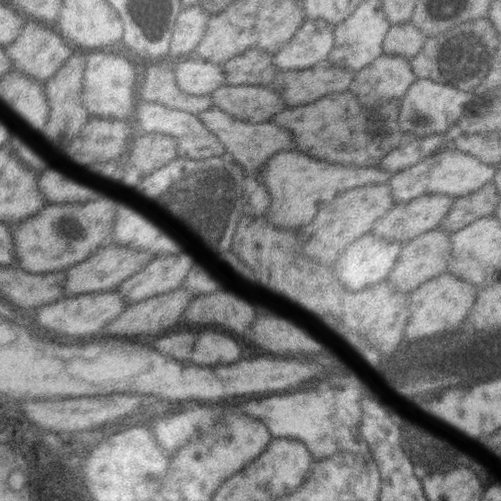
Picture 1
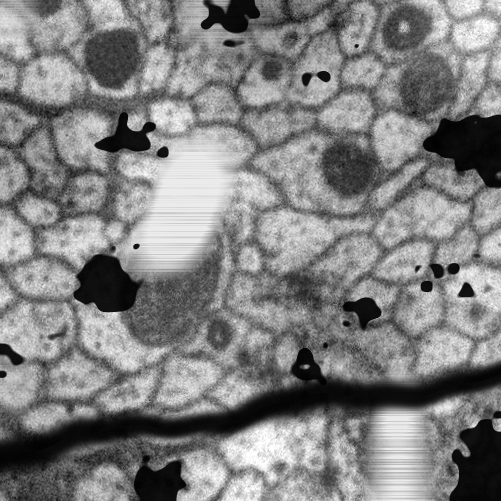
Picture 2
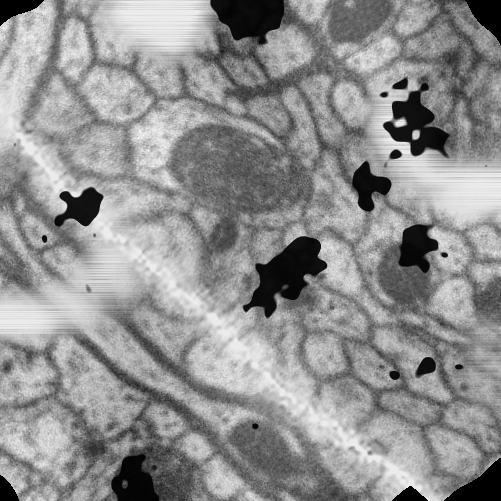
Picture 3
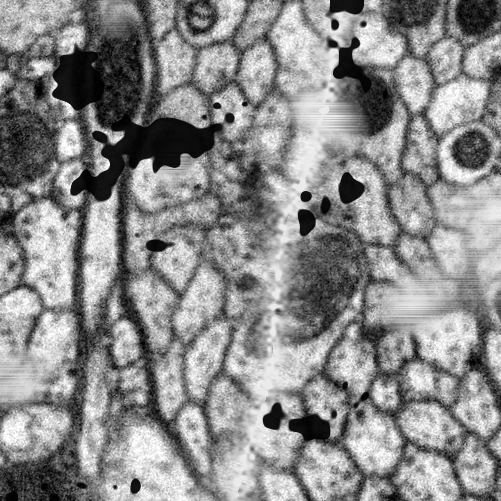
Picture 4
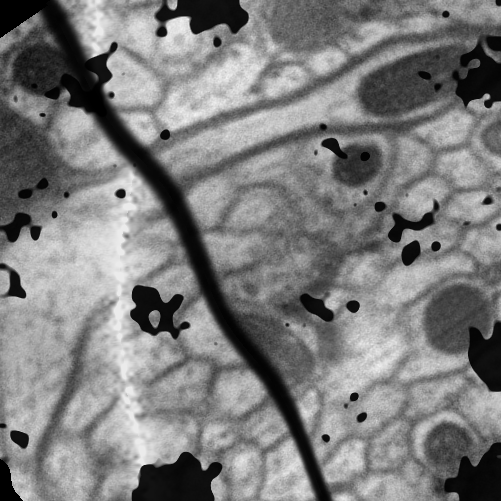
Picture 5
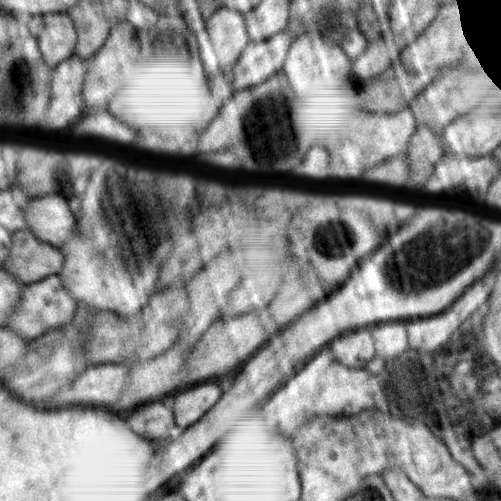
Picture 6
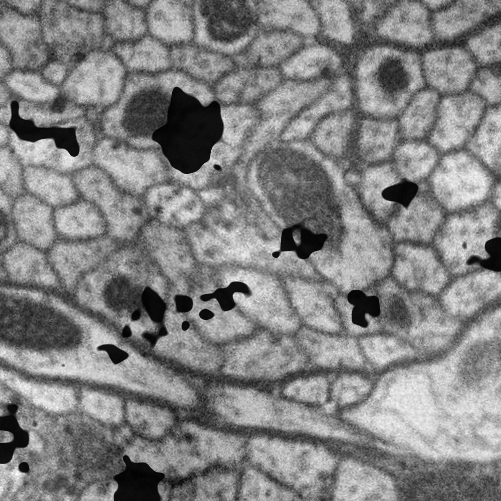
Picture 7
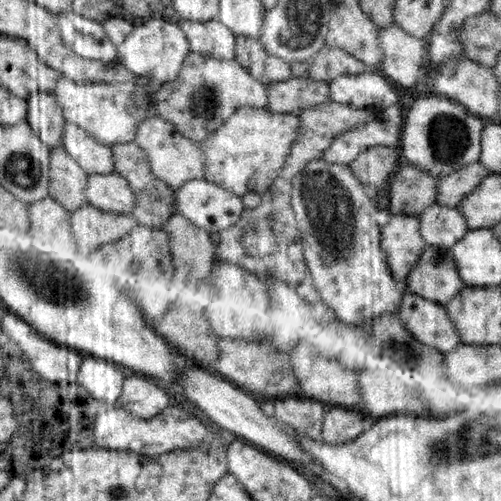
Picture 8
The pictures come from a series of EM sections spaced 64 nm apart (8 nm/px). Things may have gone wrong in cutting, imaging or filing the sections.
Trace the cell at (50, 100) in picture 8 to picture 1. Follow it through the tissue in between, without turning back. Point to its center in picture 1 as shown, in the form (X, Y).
(481, 204)

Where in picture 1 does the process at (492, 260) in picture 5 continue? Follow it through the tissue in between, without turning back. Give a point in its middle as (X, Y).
(453, 173)

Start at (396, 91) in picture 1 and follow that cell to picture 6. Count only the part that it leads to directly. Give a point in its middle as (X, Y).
(256, 63)

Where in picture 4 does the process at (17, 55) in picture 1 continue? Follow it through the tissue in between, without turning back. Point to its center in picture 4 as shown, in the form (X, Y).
(476, 409)

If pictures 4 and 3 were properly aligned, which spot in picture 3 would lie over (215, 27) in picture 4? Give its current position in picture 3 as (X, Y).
(380, 436)

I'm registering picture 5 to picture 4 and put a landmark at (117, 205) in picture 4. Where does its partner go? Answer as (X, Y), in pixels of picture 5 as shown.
(284, 133)

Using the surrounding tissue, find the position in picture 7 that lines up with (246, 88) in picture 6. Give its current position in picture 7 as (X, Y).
(162, 72)

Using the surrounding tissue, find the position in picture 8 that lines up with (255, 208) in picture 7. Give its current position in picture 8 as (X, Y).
(286, 224)

